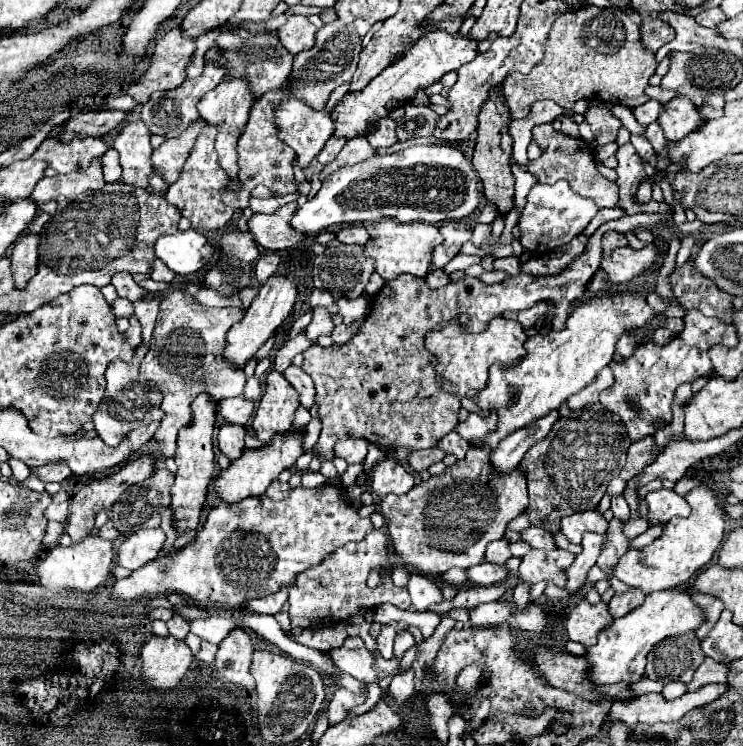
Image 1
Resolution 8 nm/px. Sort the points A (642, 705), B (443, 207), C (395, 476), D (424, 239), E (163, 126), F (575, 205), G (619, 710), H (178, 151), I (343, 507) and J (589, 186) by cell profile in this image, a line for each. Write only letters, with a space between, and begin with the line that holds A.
A G
B
C
D
E
F
H
I
J

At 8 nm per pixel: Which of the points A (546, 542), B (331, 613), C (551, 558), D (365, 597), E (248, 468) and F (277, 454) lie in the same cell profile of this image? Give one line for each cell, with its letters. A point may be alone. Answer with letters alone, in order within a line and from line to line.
A
B D
C
E F

